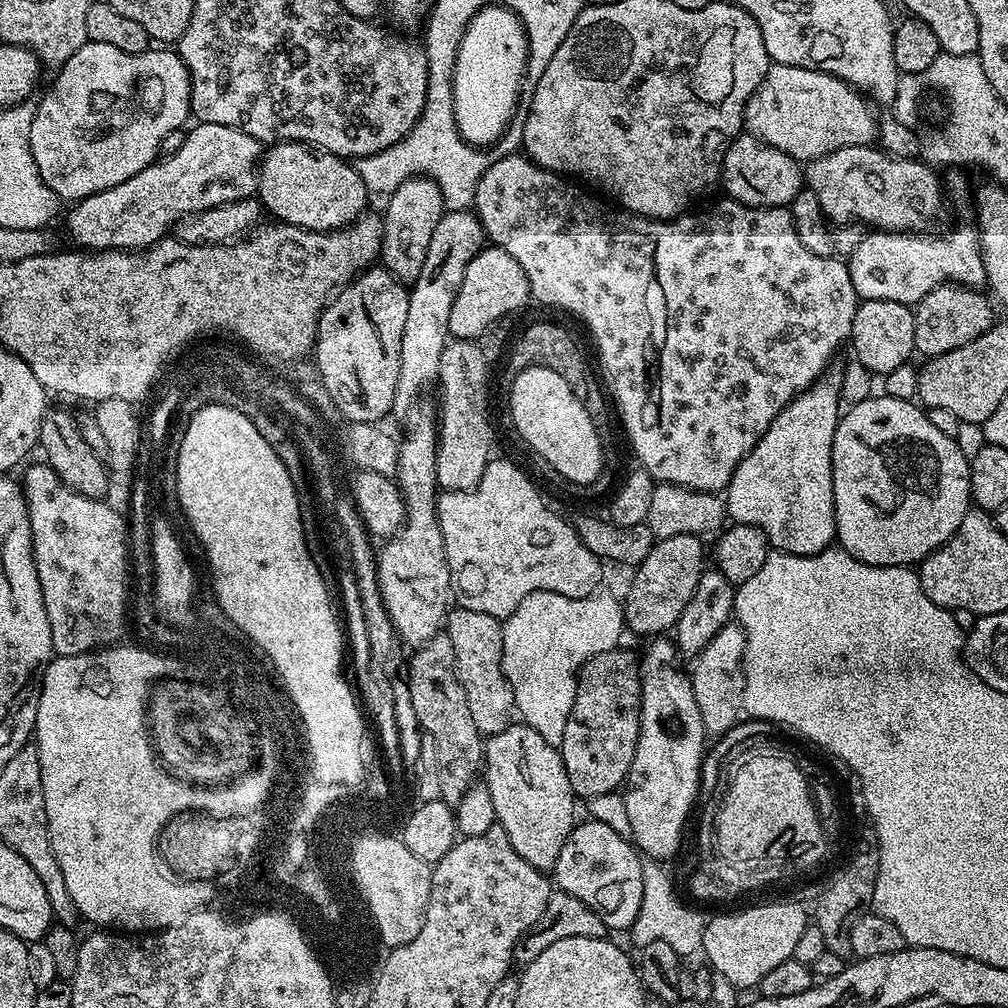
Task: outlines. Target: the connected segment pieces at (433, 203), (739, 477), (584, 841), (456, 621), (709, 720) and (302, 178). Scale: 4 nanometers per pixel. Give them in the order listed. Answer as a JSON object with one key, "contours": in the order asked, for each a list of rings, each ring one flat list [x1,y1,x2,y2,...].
{"contours":[[[415,176,412,180,402,182,398,190,394,190,387,197,388,205,382,211,384,222,384,237,380,247,379,259,383,267,387,268,394,278,398,278,405,286,415,284,418,274,422,274,422,266,426,263,426,250,430,250,430,238,434,235,434,226,444,217,446,211,442,190,435,182,426,176]],[[837,366,829,367,824,375,818,377,805,392,800,392,787,404,780,413,770,422,766,434,750,451,742,458,742,462,734,470,726,489,726,512,733,516,736,524,749,524,760,528,768,535,769,545,775,551,786,552,789,556,817,556,820,552,826,552,833,547,836,540,836,515,834,514,834,486,832,485,832,447,834,446,834,430,838,426,842,415,840,408,840,391,844,388,844,372]],[[590,820,582,824,577,823,576,825,573,825,570,834,566,838,565,845,562,846,561,853,558,854,558,862,555,863,555,866,552,869,552,876,559,891,568,893,572,897,576,897,584,902,586,906,590,906,590,908,594,910,600,918,602,918,603,924,607,926,609,931,627,931,628,929,631,929,632,924,637,920,637,916,641,910,642,898,644,897,644,879,642,878,643,865,644,862,641,855,637,852,637,849,627,837,622,838,621,834,606,822,602,822,600,820]],[[456,606,446,617,446,635,454,642,456,676,462,682,462,690,466,690,466,703,470,705,474,726,478,726,484,738,506,730,514,716,514,694,502,666,501,621,490,614]],[[729,622,725,628,714,634,714,638,710,638,710,642,695,656,691,664,690,675,694,702,698,702,698,714,702,714,702,726,705,733,723,734,730,731,741,719,744,706,744,629,739,623]],[[285,140,263,153,258,169,258,199,263,211,279,223,315,232,335,232,365,215,370,193,347,159]]]}

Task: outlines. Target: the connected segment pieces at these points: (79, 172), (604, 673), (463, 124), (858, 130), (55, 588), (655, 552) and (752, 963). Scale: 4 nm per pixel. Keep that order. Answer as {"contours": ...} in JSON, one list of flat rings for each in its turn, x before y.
{"contours":[[[89,42,82,46,82,50,78,50,78,54,71,56,55,73,55,76,56,81,53,82,52,89,41,98,40,105,38,103,35,105,32,114,30,154,34,154,34,162,38,166,38,174,42,174,42,182,46,182,46,186,50,186,50,190,54,190,54,194,59,196,61,201,79,202,88,196,92,196,95,192,110,190,114,186,118,186,118,182,126,182,126,178,134,178,134,174,141,172,145,166,153,163,161,155,160,147,166,138,166,134,179,132,189,123,187,120,190,120,192,110,192,103,190,102,192,83,190,82,188,68,182,62,179,51,155,52,155,50,149,50,139,52,135,56,118,50,118,46,106,46,106,42]],[[617,646,590,658,580,667,576,682,574,706,570,706,570,718,566,718,566,731,562,733,560,757,566,766,570,786,577,797,604,796,628,779,628,771,636,757,636,743,640,737,640,670,634,651,623,652]],[[502,4,480,8,464,32,452,81,456,128,466,144,488,148,503,139,520,100,518,92,527,71,527,61,528,36,519,16]],[[772,62,758,90,746,102,744,128,747,135,774,146,774,150,807,162,846,146,871,145,878,136,878,120,872,117,871,107,857,89,837,76,816,68]],[[47,462,31,464,23,469,22,487,28,499,38,582,46,602,46,618,50,618,52,651,56,656,73,656,115,645,124,632,124,615,127,617,130,612,129,525,103,499,84,496,63,484]],[[678,534,665,540,657,539,646,562,635,569,632,585,628,588,628,600,623,601,624,623,627,631,641,632,644,638,656,638,667,630,675,629,686,602,694,598,694,586,706,570,704,543,699,536]],[[799,903,756,904,741,912,724,912,707,921,704,926,702,956,712,963,712,972,726,978,738,990,755,989,769,970,792,959,794,945,802,930,810,923,810,916]]]}

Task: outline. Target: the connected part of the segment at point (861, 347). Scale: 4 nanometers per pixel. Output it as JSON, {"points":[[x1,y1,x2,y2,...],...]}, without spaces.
{"points":[[866,300,857,303,854,326,850,337,850,348,856,360,868,372,892,373,909,363,916,352,914,342,915,311,902,302,889,300]]}

